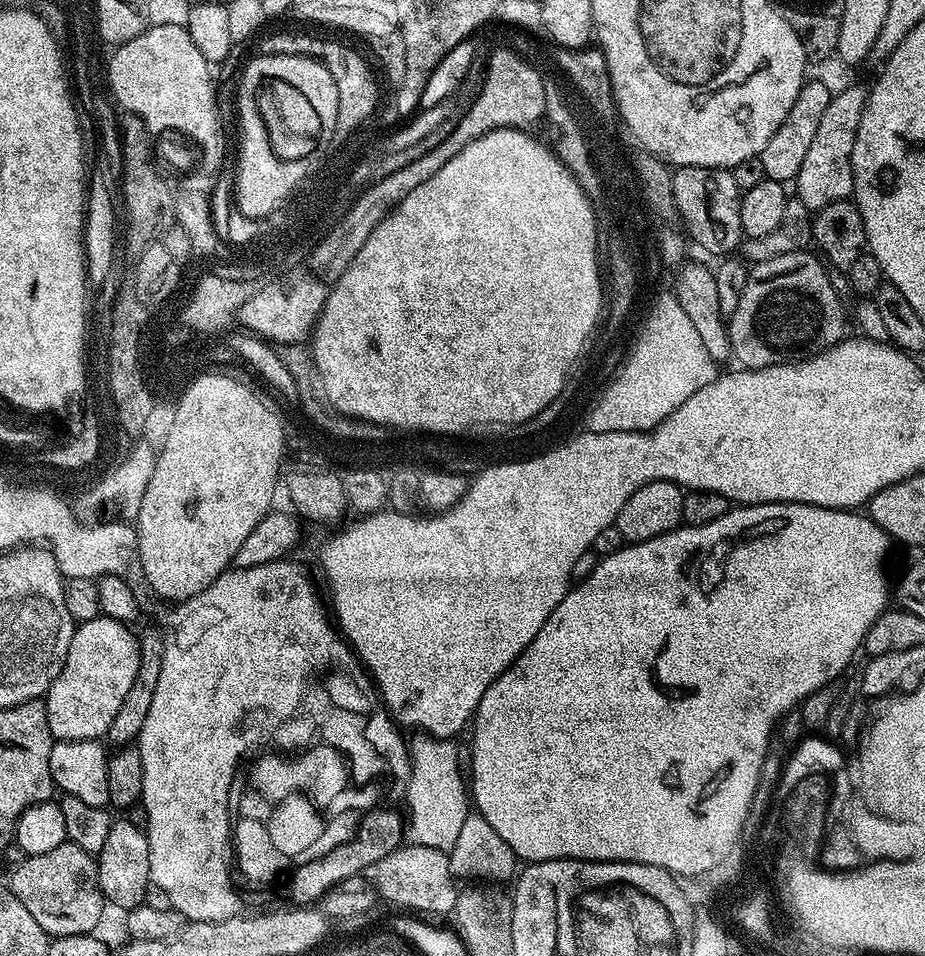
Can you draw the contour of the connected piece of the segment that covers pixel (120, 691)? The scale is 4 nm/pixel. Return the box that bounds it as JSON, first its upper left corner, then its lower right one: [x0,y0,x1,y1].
[46,614,140,740]

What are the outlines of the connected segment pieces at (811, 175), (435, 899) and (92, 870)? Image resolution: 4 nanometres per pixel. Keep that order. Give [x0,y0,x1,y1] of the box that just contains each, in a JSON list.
[[794,88,868,210],[374,846,458,916],[10,842,106,937]]

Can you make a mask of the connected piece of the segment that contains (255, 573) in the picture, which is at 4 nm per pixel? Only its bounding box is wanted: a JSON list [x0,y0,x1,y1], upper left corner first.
[138,558,347,922]

